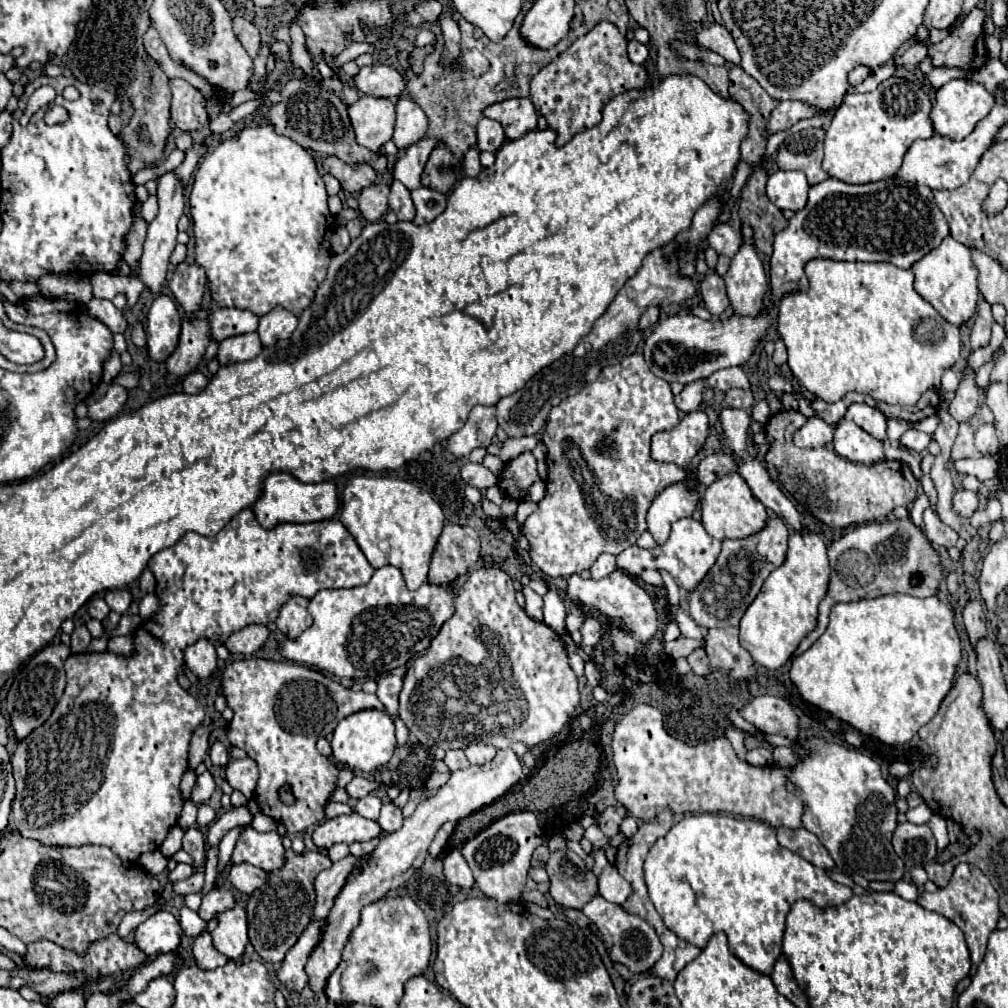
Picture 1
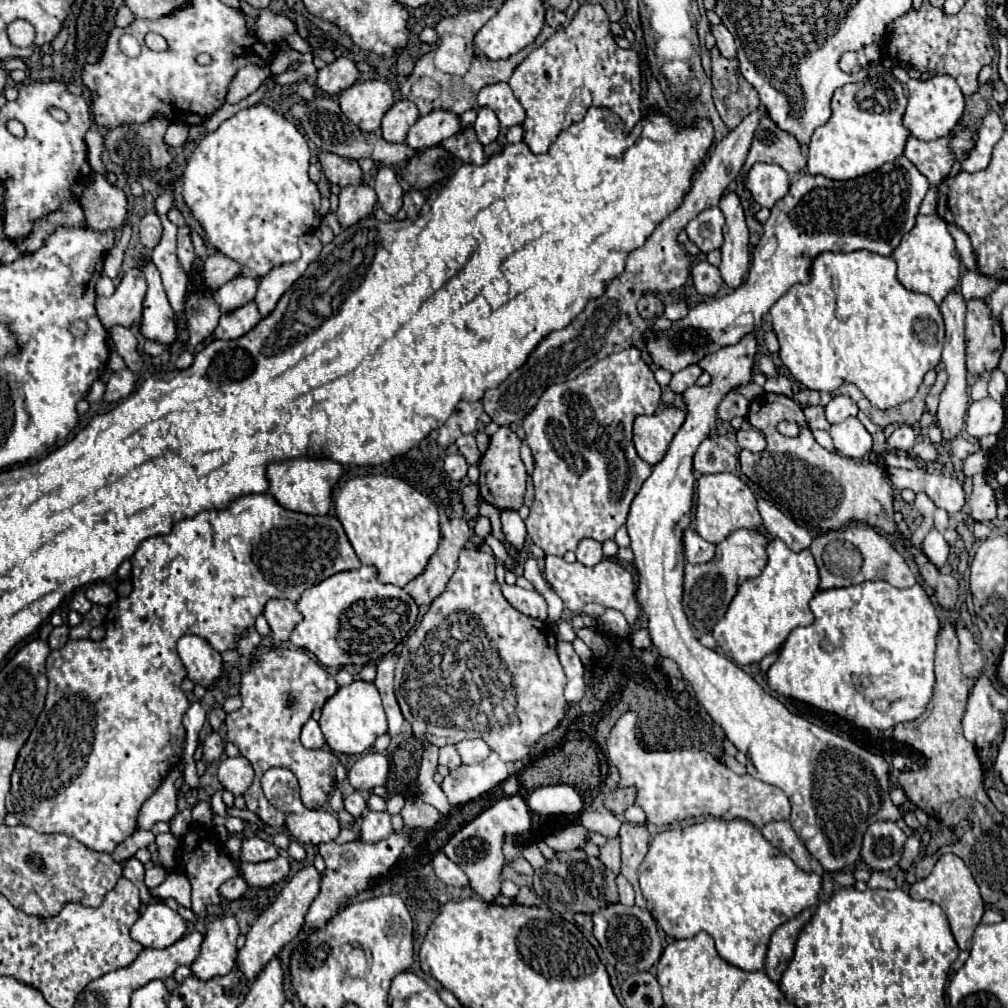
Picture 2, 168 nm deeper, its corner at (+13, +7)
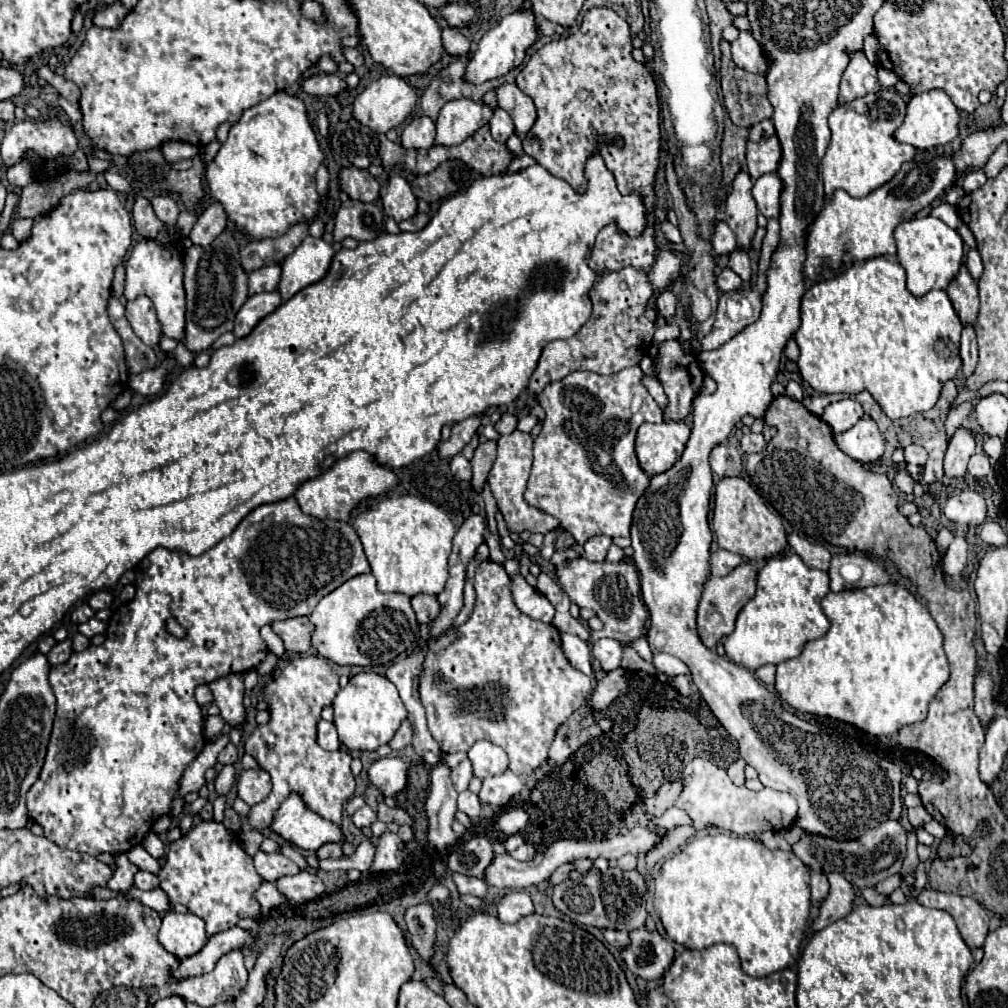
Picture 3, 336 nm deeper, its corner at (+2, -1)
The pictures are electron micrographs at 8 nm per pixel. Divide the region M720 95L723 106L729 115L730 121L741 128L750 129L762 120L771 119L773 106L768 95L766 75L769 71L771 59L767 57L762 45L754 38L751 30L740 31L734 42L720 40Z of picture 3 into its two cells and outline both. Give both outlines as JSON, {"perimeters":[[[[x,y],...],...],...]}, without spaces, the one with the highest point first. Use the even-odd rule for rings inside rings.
{"perimeters":[[[[751,30],[740,31],[736,40],[731,42],[731,56],[734,64],[746,72],[766,77],[769,71],[771,59],[767,57]]],[[[721,39],[720,40],[721,63],[720,66],[720,95],[722,97],[723,106],[729,115],[730,121],[740,126],[741,128],[750,129],[754,124],[762,122],[762,120],[771,119],[773,113],[773,106],[770,103],[768,95],[767,83],[765,76],[746,72],[740,68],[731,56],[731,43]]]]}

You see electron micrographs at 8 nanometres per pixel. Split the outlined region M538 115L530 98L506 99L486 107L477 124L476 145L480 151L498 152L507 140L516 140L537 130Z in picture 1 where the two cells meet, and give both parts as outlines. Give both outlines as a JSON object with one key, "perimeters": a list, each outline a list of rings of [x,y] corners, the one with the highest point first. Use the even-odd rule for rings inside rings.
{"perimeters":[[[[527,97],[494,103],[484,109],[483,116],[501,123],[507,140],[520,139],[526,133],[537,130],[537,111]]],[[[485,116],[478,122],[476,133],[477,141],[475,144],[480,151],[489,151],[496,154],[498,149],[507,141],[501,123],[496,122],[495,119],[488,119]]]]}

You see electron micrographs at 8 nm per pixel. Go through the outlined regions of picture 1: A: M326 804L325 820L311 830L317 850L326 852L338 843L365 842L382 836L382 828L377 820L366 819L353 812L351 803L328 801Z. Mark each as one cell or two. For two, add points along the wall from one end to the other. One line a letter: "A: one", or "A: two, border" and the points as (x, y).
A: two, border (353, 812), (339, 814), (325, 819)

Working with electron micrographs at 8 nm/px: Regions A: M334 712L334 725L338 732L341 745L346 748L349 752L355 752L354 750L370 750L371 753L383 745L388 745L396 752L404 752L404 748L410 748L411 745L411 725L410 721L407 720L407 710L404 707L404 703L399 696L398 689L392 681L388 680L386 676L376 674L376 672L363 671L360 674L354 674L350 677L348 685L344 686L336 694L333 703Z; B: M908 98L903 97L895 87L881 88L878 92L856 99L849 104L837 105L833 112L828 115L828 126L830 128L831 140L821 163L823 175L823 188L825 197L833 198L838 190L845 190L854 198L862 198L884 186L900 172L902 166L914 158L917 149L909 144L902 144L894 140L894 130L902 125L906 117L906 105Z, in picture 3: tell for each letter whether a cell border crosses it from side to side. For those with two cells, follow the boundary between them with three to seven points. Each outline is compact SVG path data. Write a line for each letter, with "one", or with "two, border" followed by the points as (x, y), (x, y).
A: two, border (406, 719), (397, 728), (387, 742), (388, 744)
B: one

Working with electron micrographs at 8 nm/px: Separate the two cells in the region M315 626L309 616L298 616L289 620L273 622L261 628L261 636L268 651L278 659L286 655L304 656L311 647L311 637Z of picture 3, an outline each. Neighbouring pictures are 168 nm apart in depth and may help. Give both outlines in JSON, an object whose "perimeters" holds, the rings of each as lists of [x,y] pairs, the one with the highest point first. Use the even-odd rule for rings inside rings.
{"perimeters":[[[[298,616],[289,620],[276,621],[271,624],[272,631],[280,636],[286,655],[304,656],[311,647],[311,637],[315,626],[309,616]]],[[[266,625],[261,628],[261,636],[268,647],[268,651],[276,655],[278,659],[282,660],[286,656],[286,650],[280,636],[272,631],[271,625]]]]}

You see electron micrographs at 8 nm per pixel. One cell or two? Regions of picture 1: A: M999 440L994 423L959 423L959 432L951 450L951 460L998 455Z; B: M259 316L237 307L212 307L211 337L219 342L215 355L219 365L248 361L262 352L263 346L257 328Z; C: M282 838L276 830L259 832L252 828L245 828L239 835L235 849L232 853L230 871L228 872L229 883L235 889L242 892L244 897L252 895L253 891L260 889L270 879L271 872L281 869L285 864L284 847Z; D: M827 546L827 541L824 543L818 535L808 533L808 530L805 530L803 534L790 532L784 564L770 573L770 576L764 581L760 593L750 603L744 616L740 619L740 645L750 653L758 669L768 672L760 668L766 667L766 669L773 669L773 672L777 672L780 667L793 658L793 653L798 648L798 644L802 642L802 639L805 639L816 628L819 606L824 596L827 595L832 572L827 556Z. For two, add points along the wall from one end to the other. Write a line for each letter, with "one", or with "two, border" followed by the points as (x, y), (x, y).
A: two, border (976, 425), (974, 428), (974, 445), (985, 454)
B: two, border (256, 331), (234, 334), (218, 341)
C: two, border (231, 862), (249, 862), (270, 872)
D: one

